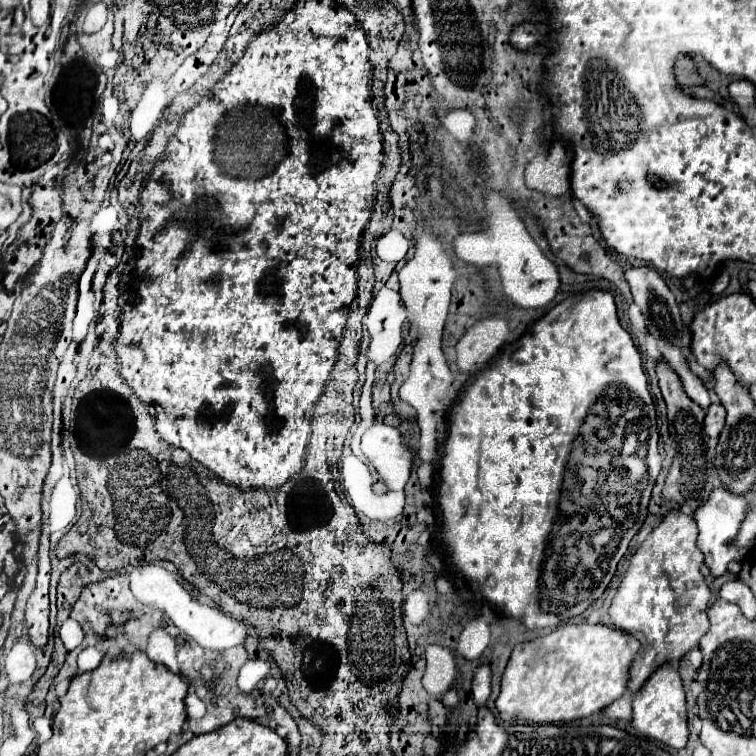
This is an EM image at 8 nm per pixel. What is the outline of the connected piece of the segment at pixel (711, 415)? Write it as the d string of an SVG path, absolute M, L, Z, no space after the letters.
M712 404L706 412L706 418L704 418L704 430L710 438L718 438L722 428L724 428L724 422L726 420L726 412L722 408L722 404Z

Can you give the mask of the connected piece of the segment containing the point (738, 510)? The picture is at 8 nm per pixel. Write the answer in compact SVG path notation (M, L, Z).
M714 488L714 492L710 492L708 500L704 500L696 508L694 520L700 530L696 546L706 556L706 566L712 570L712 576L722 576L730 562L742 562L744 556L750 552L750 548L738 548L734 544L734 540L738 538L738 528L742 526L742 520L746 518L746 510L748 510L746 498L728 496L728 492L722 488Z

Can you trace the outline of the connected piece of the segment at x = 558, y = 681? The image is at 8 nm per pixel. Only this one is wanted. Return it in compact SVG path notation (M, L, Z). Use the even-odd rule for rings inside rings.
M566 624L552 634L518 644L506 664L496 708L504 724L512 722L572 722L604 710L628 686L638 640L618 628Z

